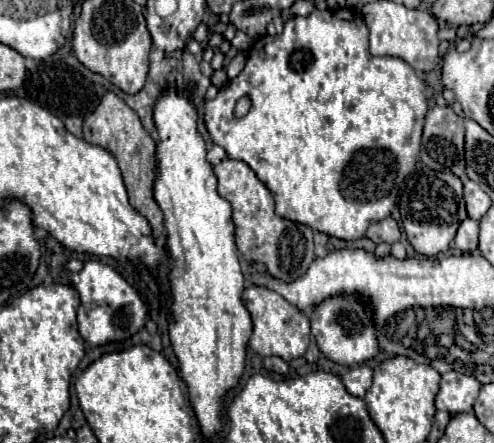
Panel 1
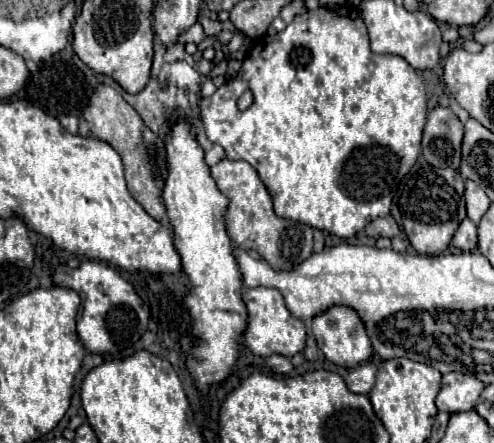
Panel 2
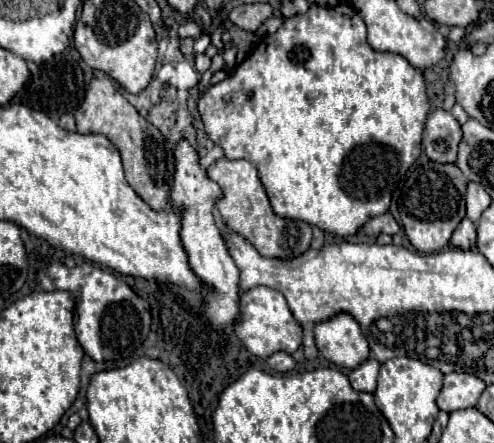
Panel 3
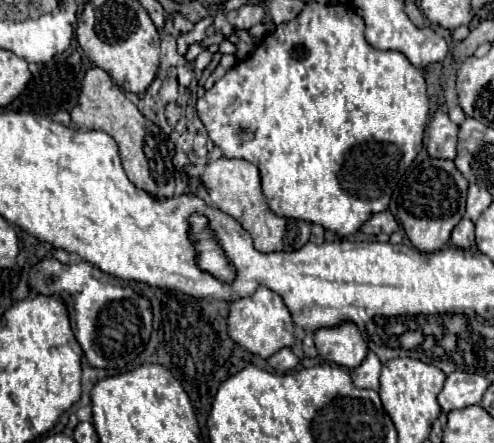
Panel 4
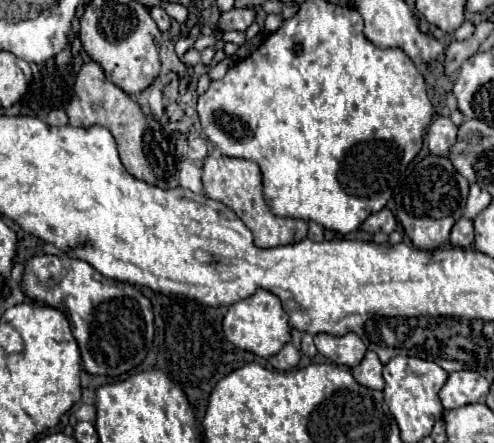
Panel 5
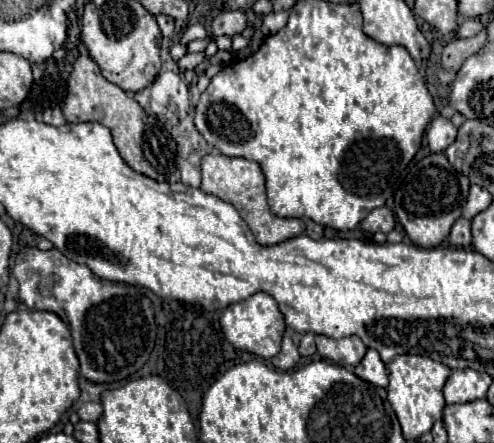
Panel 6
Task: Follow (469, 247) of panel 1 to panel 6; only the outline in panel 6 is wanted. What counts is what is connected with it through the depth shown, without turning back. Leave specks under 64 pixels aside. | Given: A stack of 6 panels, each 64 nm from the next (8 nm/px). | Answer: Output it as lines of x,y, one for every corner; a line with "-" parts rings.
460,218
456,220
456,224
450,230
450,244
452,246
460,246
460,248
468,248
472,244
472,234
470,234
470,220

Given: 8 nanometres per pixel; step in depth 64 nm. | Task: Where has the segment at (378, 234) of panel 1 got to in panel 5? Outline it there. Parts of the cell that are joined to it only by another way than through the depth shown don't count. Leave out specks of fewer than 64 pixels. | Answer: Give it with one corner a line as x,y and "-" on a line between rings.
388,209
380,210
378,214
372,214
364,220
362,224
362,230
370,232
370,234
376,234
376,232
384,232
390,234
397,228
397,220
394,214

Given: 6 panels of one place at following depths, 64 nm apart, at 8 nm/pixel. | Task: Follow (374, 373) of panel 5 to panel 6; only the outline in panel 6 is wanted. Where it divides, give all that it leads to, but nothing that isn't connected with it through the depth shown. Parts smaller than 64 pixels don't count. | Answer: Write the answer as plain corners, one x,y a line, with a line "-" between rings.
368,350
366,356
362,358
362,362
354,366
354,372
356,372
356,376
360,376
362,380
368,380
370,384
376,384
382,388
388,386
386,366
380,360
380,354
376,350

